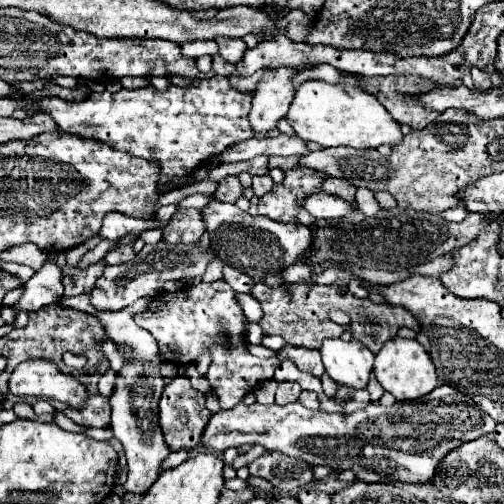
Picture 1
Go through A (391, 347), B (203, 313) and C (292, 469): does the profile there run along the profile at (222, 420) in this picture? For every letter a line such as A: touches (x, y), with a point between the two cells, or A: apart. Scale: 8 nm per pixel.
A: touches (419, 396)
B: touches (233, 407)
C: touches (293, 456)

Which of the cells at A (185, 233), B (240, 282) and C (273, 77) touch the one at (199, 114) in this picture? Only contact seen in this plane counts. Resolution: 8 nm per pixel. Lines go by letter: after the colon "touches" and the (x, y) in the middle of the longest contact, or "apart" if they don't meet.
A: apart
B: apart
C: touches (250, 105)

